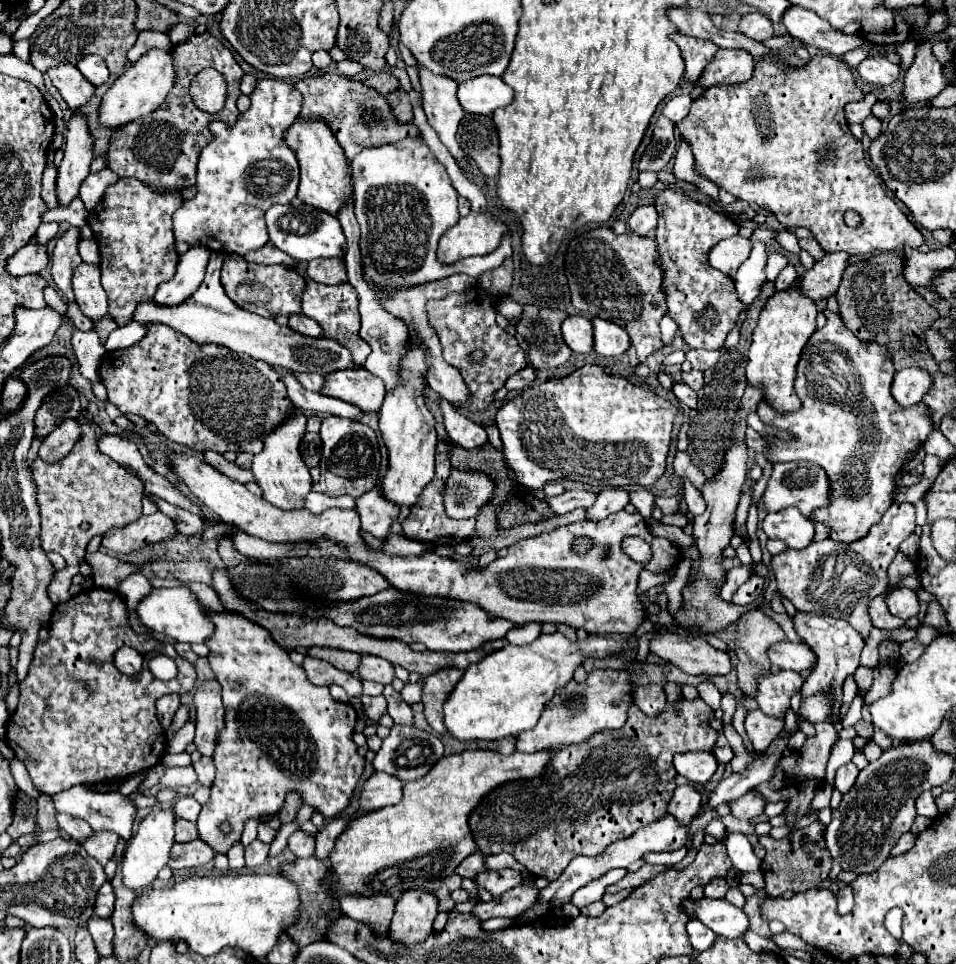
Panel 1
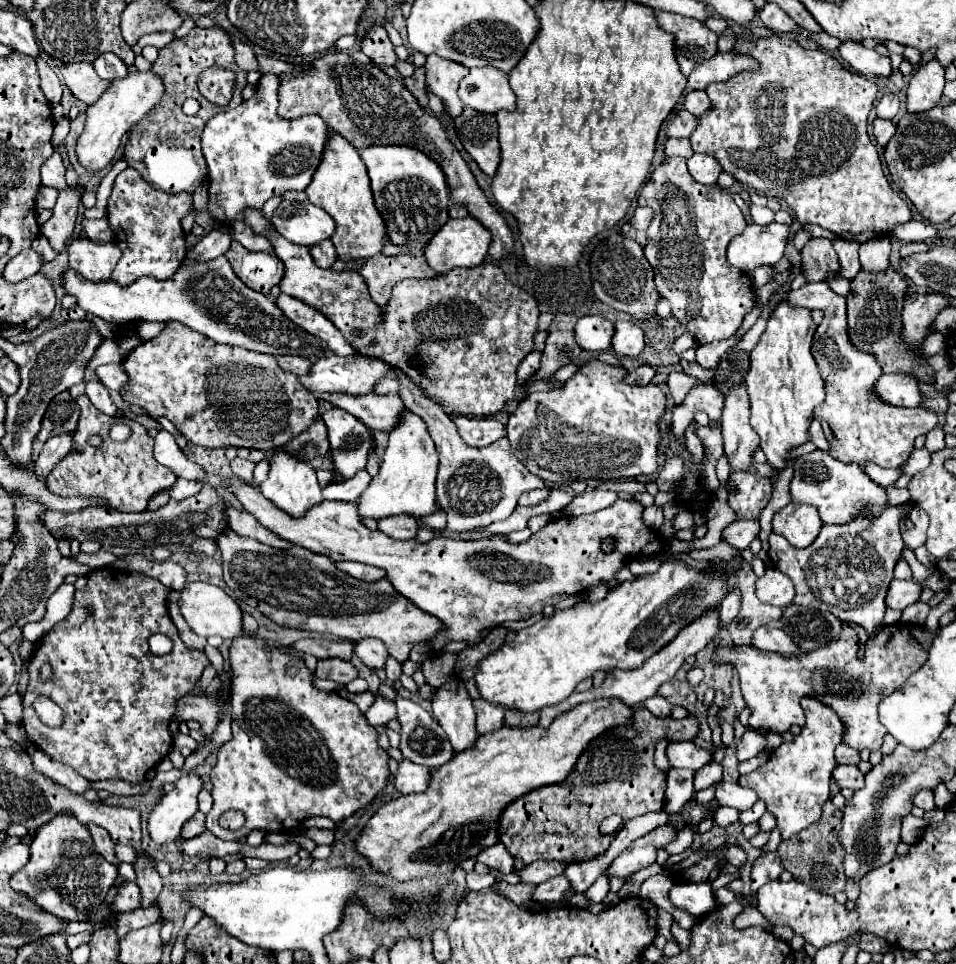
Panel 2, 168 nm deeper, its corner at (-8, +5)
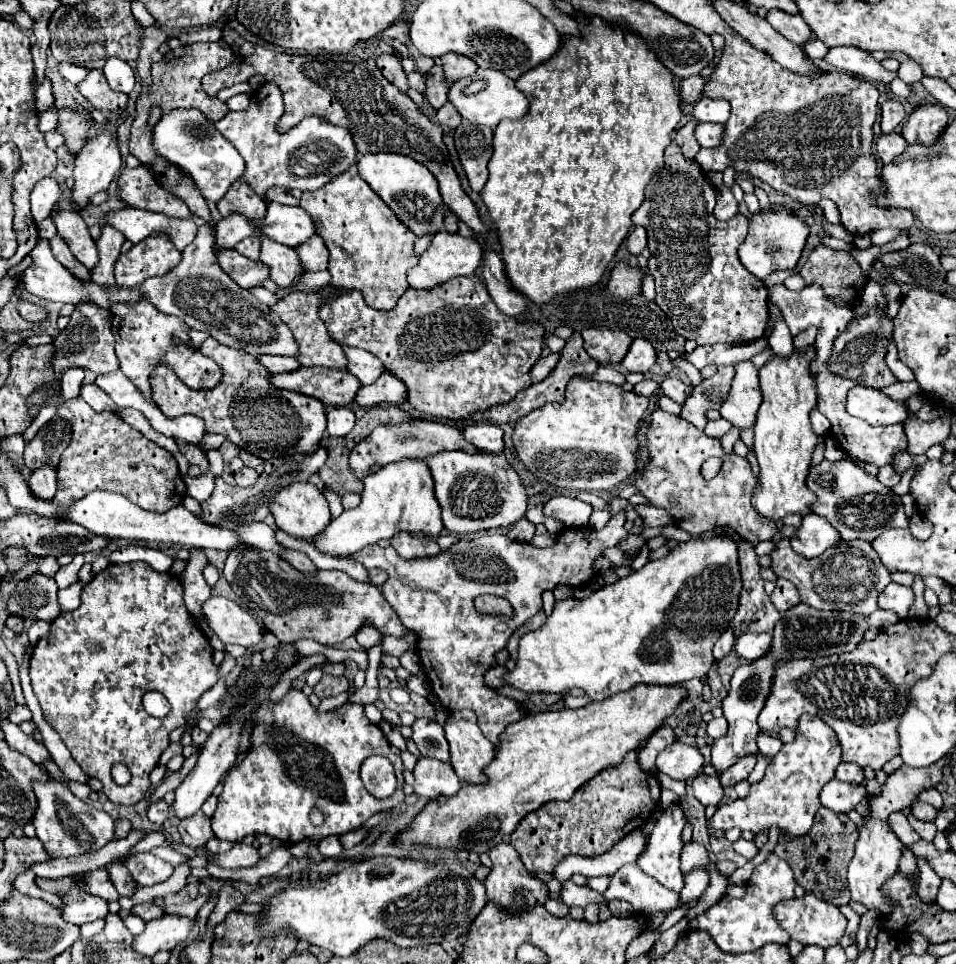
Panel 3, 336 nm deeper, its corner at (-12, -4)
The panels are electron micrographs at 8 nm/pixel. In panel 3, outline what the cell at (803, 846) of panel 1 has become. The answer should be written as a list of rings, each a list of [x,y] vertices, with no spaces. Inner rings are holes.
[[[820,807],[810,833],[788,845],[776,845],[774,853],[790,865],[794,879],[806,893],[830,901],[836,907],[850,903],[850,889],[846,881],[846,867],[854,855],[854,843],[858,839],[858,827],[846,817],[846,813],[836,813],[832,809]]]

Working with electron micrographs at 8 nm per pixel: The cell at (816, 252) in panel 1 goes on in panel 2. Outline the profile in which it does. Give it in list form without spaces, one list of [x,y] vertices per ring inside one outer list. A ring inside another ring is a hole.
[[[812,238],[804,248],[802,248],[802,272],[808,280],[812,282],[822,282],[826,280],[828,272],[838,272],[840,262],[838,254],[834,252],[834,246],[826,238]]]

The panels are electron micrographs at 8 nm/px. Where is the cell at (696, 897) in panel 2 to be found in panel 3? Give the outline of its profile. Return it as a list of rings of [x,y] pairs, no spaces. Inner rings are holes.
[[[636,863],[624,865],[616,875],[610,879],[610,887],[604,893],[606,903],[612,899],[624,899],[632,903],[636,913],[648,915],[658,911],[672,911],[682,907],[682,899],[678,893],[658,885],[652,877],[642,873]]]

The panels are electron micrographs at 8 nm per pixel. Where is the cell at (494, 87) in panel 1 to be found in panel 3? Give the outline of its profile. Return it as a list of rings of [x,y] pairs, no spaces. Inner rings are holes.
[[[478,69],[474,75],[460,79],[456,85],[452,85],[448,99],[454,103],[462,119],[492,129],[496,129],[502,119],[520,119],[528,111],[528,99],[516,89],[510,77],[504,77],[504,73],[496,69]]]

